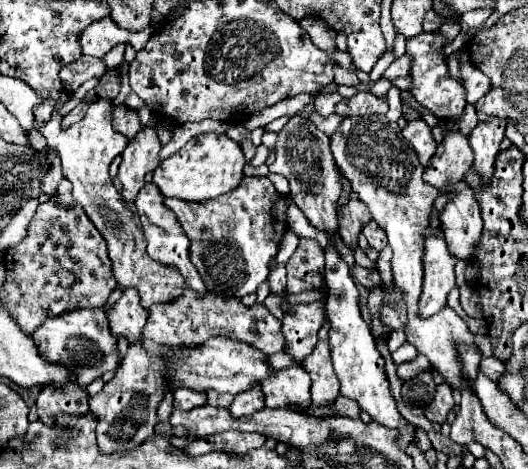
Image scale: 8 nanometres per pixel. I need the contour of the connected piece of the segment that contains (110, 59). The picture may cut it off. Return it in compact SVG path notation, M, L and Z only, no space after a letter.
M118 44L105 55L103 60L108 68L114 68L123 63L125 48L125 44Z

